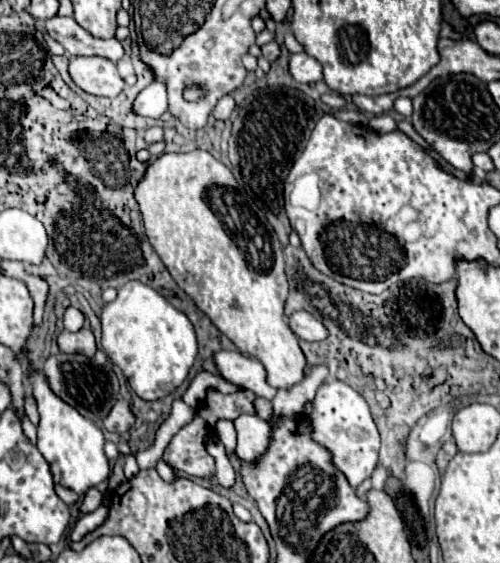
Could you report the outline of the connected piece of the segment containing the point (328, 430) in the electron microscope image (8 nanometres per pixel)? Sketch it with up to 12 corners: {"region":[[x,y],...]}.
{"region":[[342,381],[320,385],[310,435],[358,487],[378,465],[368,403]]}

